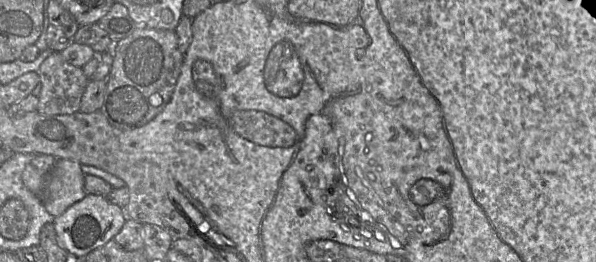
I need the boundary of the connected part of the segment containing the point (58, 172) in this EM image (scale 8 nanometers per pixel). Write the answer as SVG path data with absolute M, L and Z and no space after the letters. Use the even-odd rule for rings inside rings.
M56 158L49 173L41 173L28 163L22 171L22 182L37 195L46 210L54 217L87 194L81 164L74 160Z

